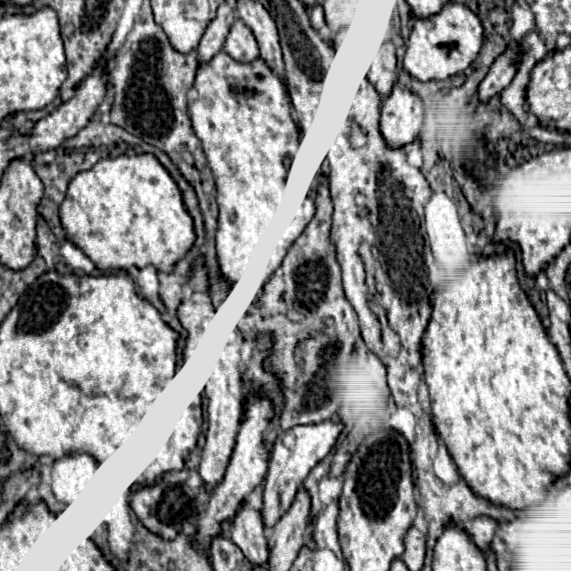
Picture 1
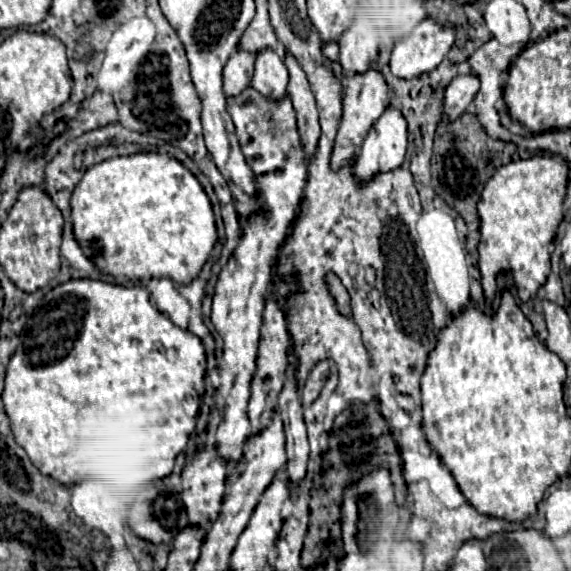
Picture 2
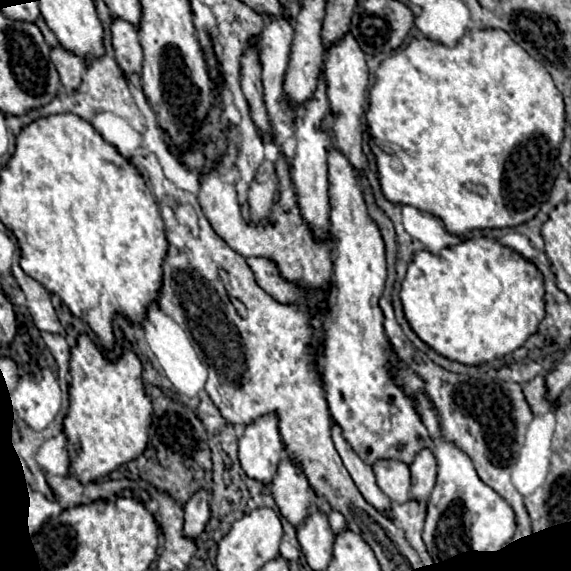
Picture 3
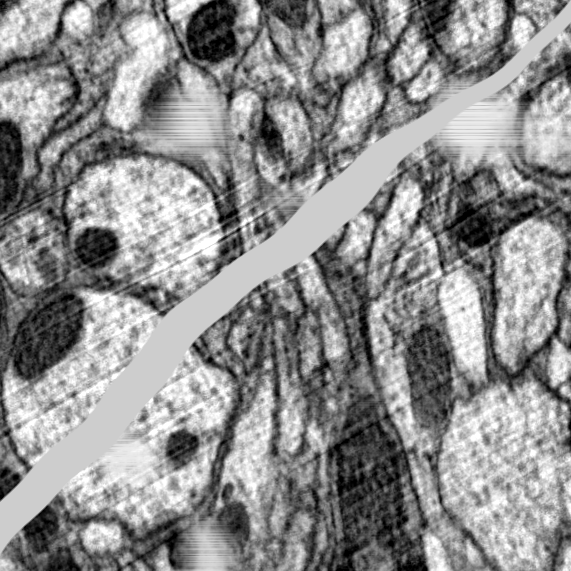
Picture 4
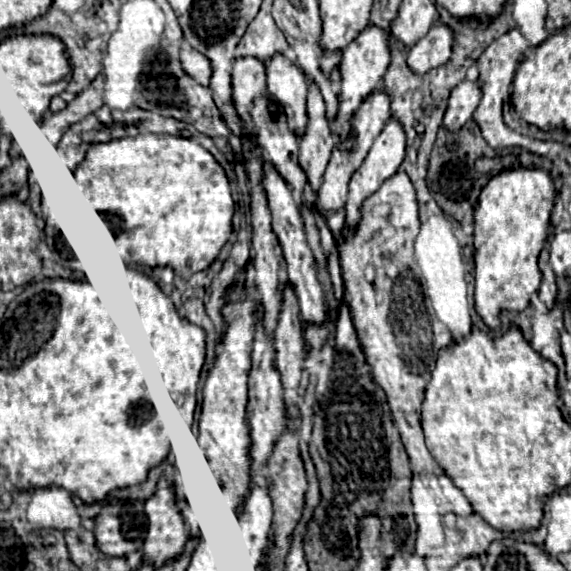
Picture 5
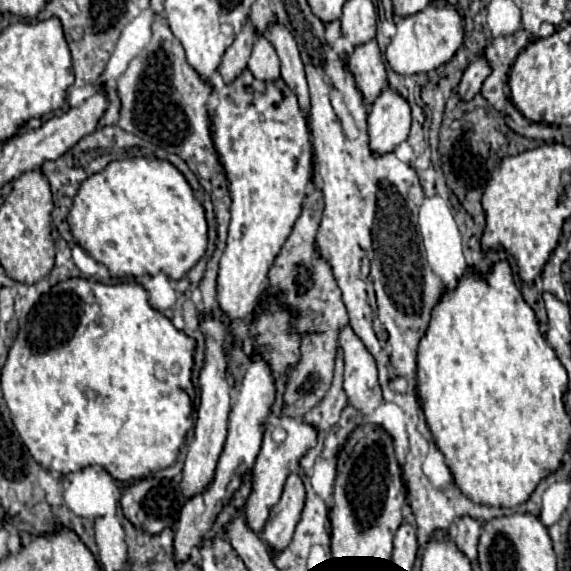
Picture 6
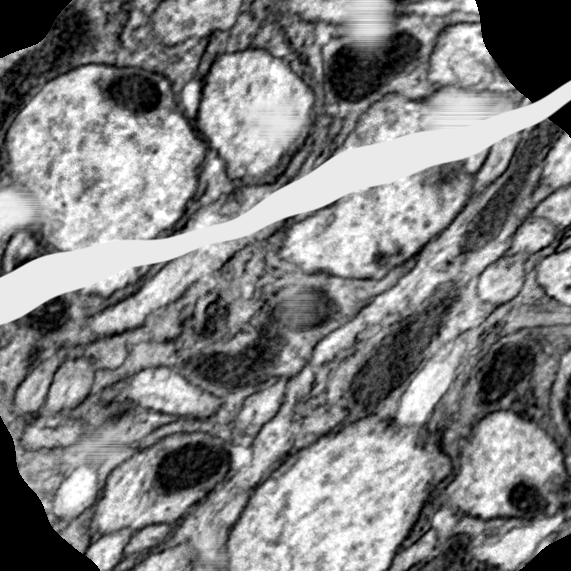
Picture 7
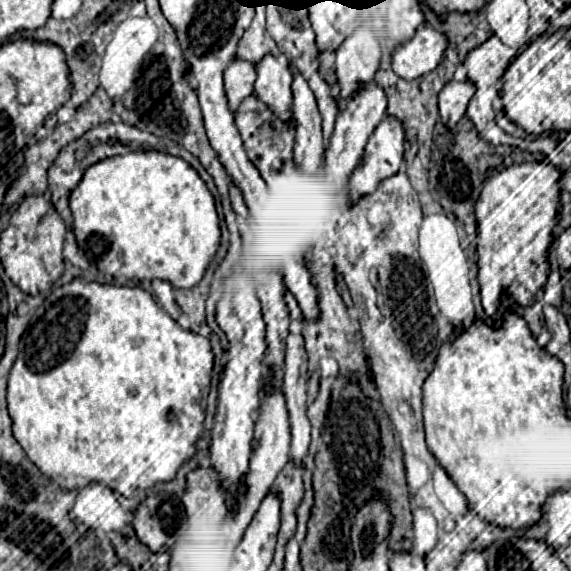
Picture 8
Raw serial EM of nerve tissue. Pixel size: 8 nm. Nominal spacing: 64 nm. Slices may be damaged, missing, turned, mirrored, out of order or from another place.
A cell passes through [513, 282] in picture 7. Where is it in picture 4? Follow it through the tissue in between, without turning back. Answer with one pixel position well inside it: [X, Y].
[396, 225]

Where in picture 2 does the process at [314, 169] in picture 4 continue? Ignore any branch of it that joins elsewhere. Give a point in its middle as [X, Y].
[306, 108]

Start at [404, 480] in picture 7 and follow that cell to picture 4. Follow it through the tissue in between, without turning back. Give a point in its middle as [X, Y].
[506, 471]

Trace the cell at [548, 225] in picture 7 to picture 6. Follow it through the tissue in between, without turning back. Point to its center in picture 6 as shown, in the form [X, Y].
[367, 63]

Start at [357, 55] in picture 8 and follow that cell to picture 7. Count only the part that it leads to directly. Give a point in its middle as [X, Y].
[567, 205]

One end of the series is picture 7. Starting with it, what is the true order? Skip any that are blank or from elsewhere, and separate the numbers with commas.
7, 1, 6, 3, 2, 8, 5, 4

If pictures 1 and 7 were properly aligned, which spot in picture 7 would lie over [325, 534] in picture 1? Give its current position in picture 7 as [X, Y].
[106, 464]

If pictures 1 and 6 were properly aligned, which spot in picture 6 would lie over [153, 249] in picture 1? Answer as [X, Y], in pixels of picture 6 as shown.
[162, 255]

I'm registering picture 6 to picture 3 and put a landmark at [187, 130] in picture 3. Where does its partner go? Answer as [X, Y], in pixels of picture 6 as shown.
[370, 460]

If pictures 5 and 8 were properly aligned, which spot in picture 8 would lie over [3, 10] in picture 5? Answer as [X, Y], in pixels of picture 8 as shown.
[1, 28]

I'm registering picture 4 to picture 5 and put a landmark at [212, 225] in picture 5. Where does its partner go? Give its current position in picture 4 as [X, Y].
[200, 250]

